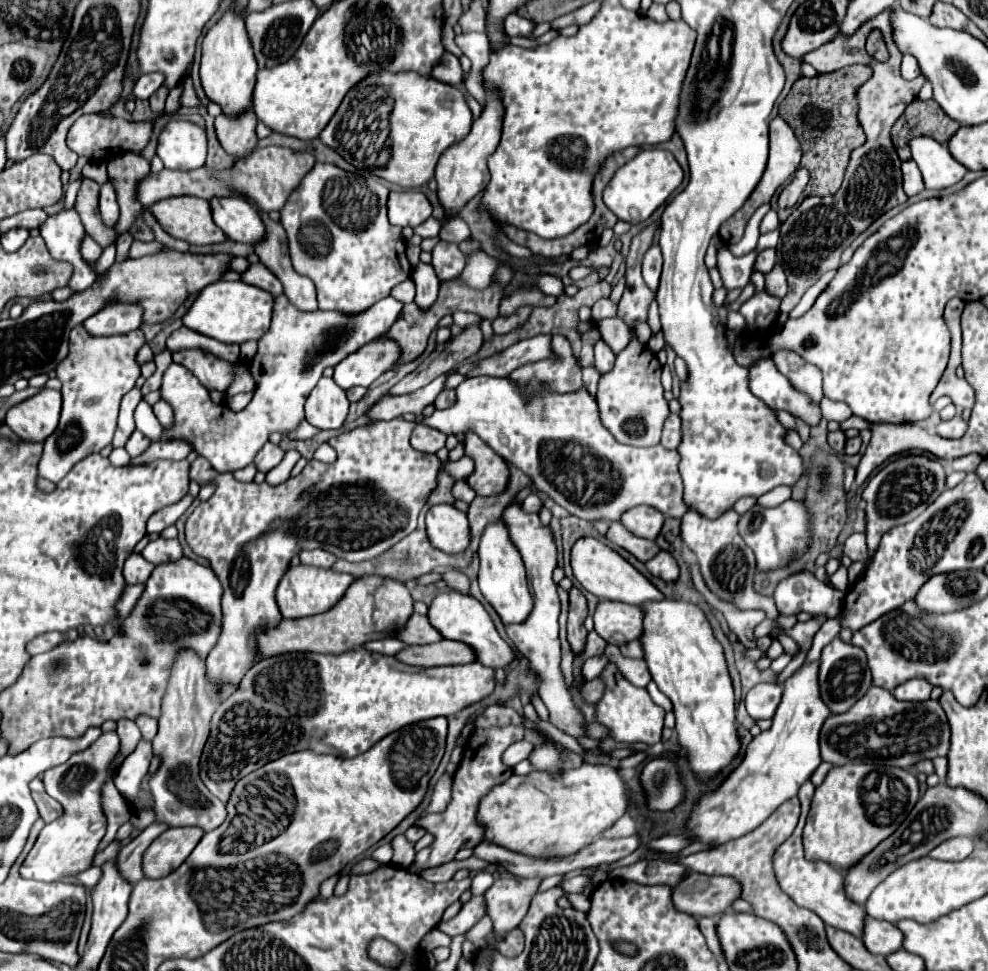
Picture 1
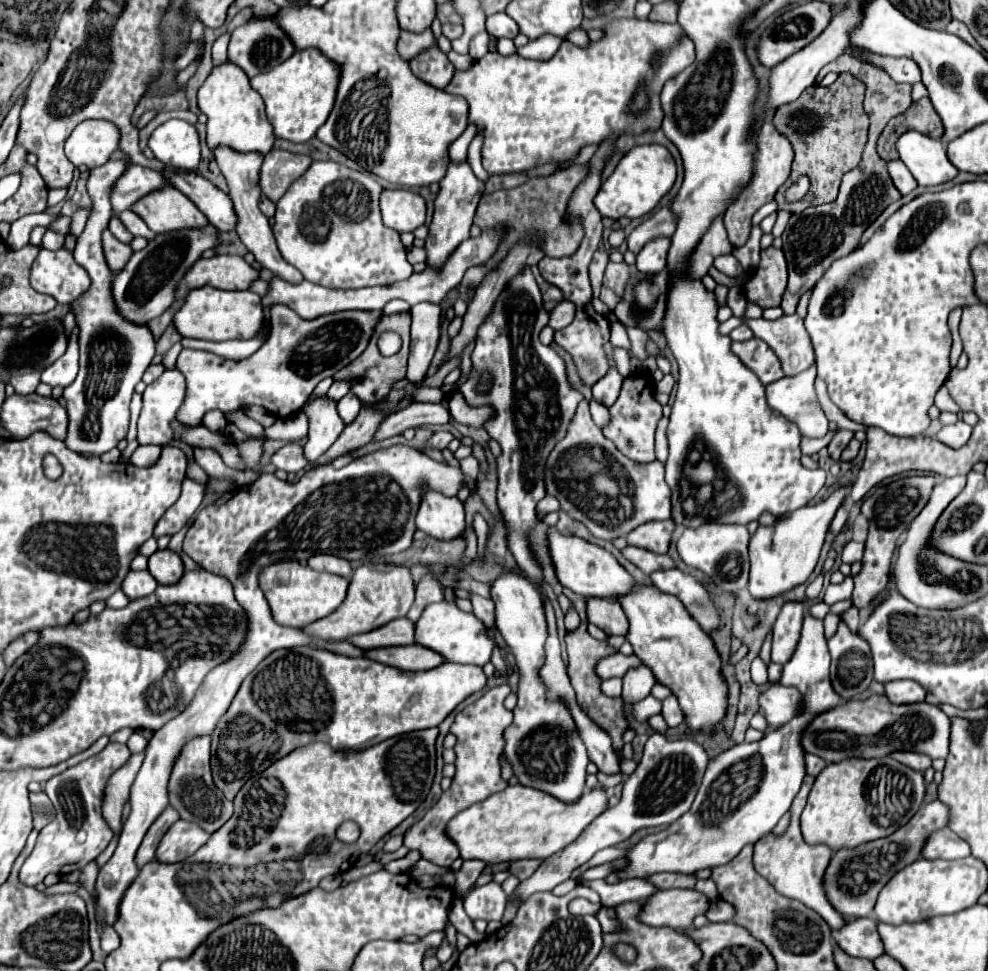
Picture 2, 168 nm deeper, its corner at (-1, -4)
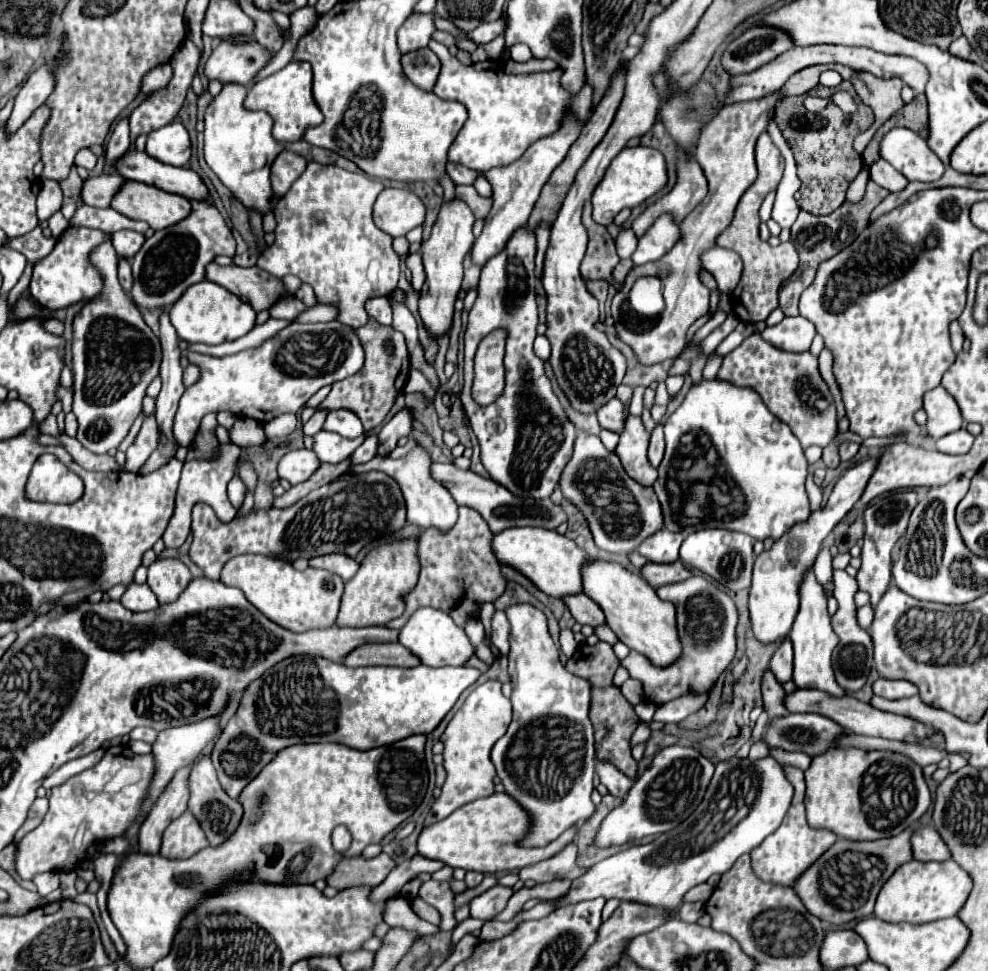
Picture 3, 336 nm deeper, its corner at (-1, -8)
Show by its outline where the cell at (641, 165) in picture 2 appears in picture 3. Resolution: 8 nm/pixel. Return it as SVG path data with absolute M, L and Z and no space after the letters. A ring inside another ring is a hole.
M624 147L622 153L610 163L604 179L598 183L594 195L592 195L592 217L600 225L610 225L614 217L622 209L634 209L642 205L646 199L654 197L658 191L662 191L668 183L668 171L666 171L666 159L658 149L652 147Z

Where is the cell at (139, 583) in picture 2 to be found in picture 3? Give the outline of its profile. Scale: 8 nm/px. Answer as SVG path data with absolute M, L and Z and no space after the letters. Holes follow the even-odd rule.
M130 583L126 587L126 593L122 595L120 603L130 609L130 611L150 611L150 609L156 609L158 607L158 599L156 595L152 593L152 589L144 583L144 585L138 585L138 583Z

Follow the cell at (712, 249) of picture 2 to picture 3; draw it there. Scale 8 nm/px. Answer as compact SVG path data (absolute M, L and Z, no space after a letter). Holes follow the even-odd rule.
M778 89L766 95L766 99L724 105L720 113L716 115L716 119L710 121L702 129L698 145L696 145L696 161L700 163L708 179L708 197L680 223L680 239L672 247L672 251L668 251L662 259L654 263L634 267L628 273L622 289L612 299L612 317L618 329L618 335L626 345L634 349L640 363L652 365L652 363L660 363L666 359L676 359L680 351L686 347L686 333L690 325L698 317L708 313L710 291L706 285L702 285L698 277L702 269L702 261L700 261L702 251L716 247L716 237L728 227L728 223L734 217L740 197L754 183L756 179L756 161L754 161L756 139L760 137L760 133L766 131L770 123L770 113L776 109L776 103L780 99L784 99L784 95ZM644 275L654 275L662 281L662 293L664 293L666 307L660 313L656 323L652 321L638 323L640 317L634 311L630 311L630 303L628 303L630 287L634 285L638 277L644 277Z

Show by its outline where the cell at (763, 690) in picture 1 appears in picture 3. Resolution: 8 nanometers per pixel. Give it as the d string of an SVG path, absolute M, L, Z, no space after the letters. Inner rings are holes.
M796 689L792 693L786 693L784 705L788 709L788 713L816 713L816 715L824 715L828 719L834 719L838 725L842 725L846 731L856 733L856 735L870 735L870 737L886 737L886 739L916 739L916 741L924 741L928 735L932 735L936 729L930 729L910 717L902 717L902 715L894 715L894 713L886 713L880 711L876 707L870 707L868 703L862 703L858 699L854 699L852 695L844 695L844 697L832 697L830 693L818 691L818 689Z

